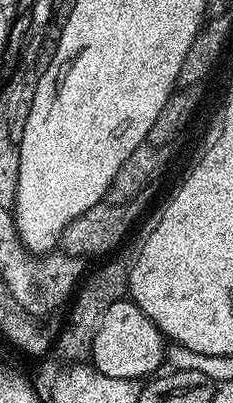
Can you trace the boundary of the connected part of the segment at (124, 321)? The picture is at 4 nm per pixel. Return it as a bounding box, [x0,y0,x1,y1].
[91,299,167,381]

